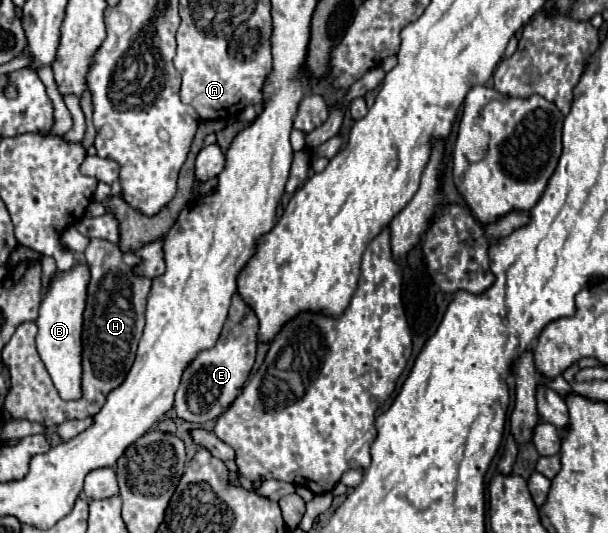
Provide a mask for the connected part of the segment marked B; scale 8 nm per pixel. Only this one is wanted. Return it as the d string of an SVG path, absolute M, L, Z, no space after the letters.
M78 261L72 271L56 275L48 293L42 297L40 315L36 319L38 355L42 357L56 391L66 401L76 401L82 397L82 313L88 277L88 267L82 261Z

